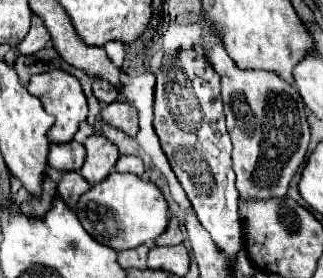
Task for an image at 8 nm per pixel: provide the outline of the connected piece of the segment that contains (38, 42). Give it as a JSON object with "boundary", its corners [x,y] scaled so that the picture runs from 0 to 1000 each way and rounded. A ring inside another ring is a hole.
{"boundary":[[[99,58],[99,94],[93,94],[93,115],[80,122],[80,137],[56,158],[56,187],[87,201],[87,194],[111,194],[124,187],[155,144],[155,115],[142,108],[136,79],[118,65],[118,58]]]}

